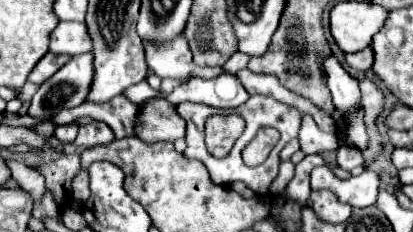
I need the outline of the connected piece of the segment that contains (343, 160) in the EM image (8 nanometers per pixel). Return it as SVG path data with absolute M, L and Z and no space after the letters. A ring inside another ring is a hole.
M340 147L336 163L338 163L338 167L350 171L352 167L362 165L362 153L358 149L354 149L354 147Z

